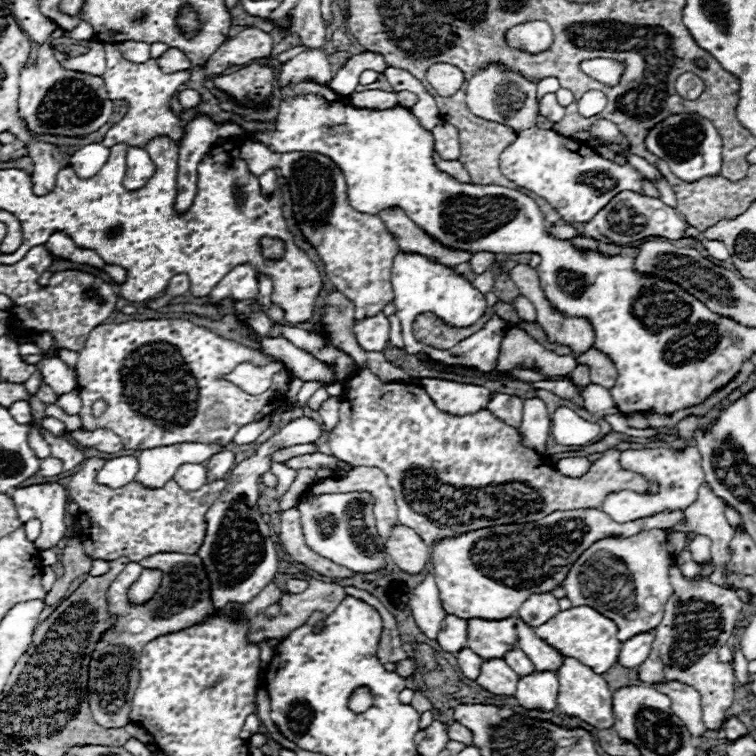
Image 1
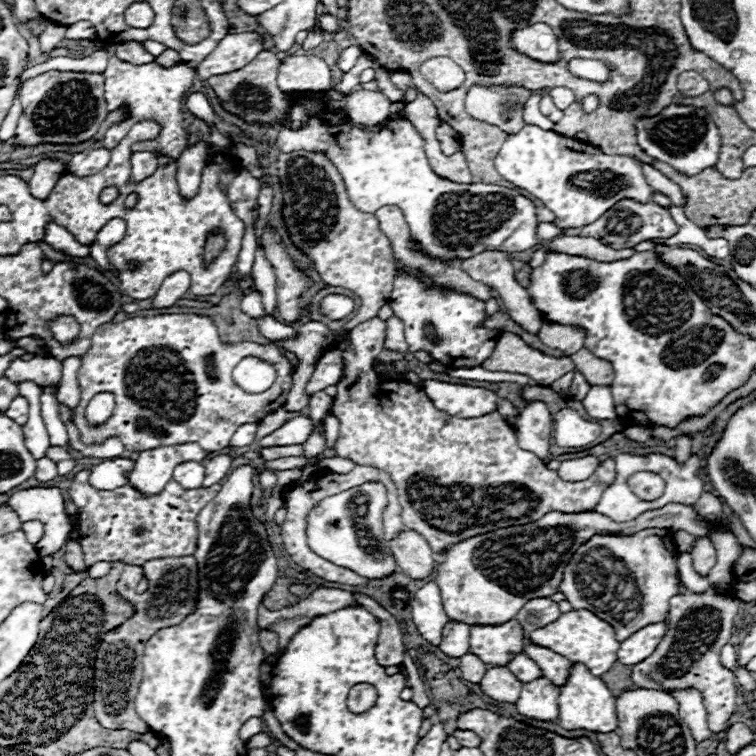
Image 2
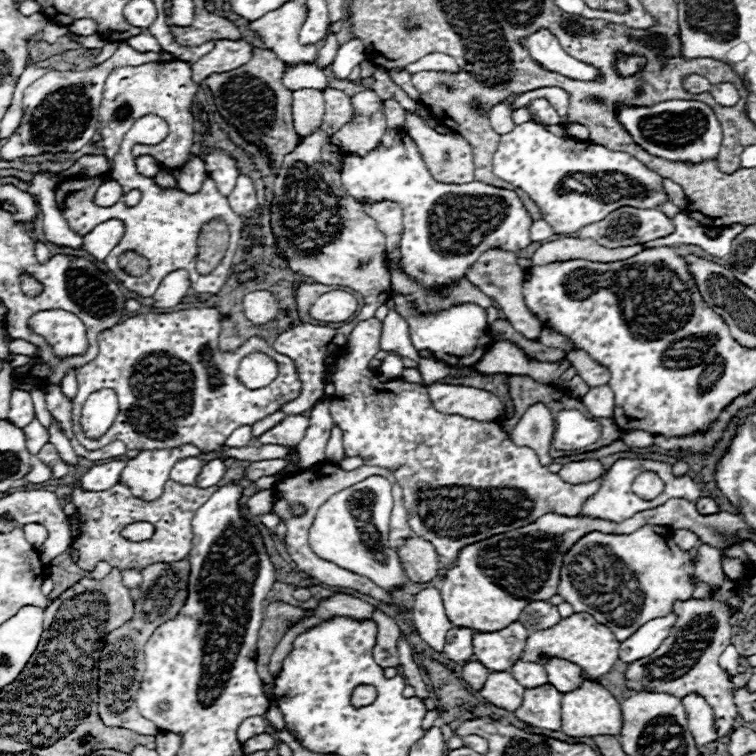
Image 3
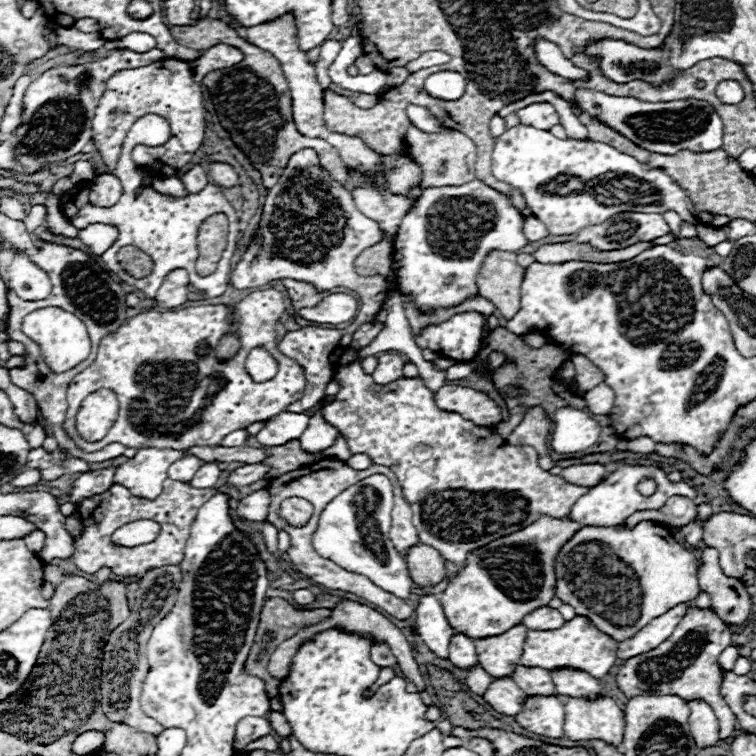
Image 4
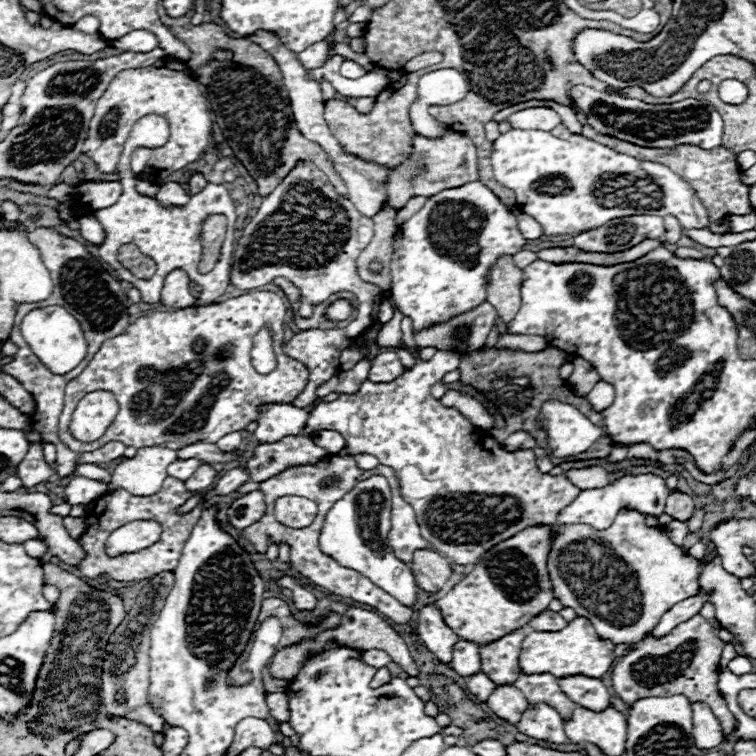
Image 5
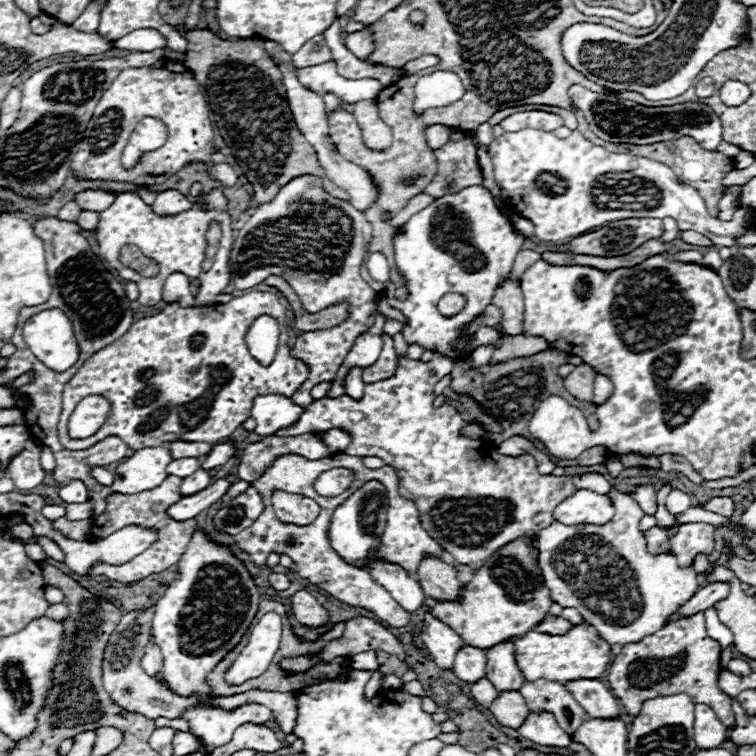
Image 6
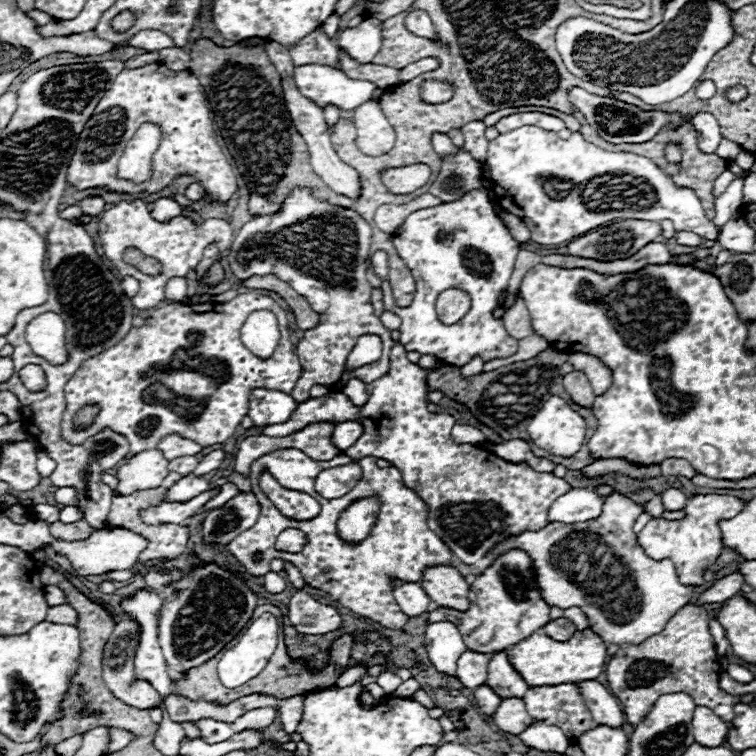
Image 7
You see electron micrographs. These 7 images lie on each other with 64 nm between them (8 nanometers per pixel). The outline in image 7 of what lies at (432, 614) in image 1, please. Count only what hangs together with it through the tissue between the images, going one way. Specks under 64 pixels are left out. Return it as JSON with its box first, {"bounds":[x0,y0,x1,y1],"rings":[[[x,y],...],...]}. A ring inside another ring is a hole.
{"bounds":[424,624,466,676],"rings":[[[428,624],[424,632],[428,660],[438,672],[456,676],[456,662],[466,652],[466,644],[454,624]]]}

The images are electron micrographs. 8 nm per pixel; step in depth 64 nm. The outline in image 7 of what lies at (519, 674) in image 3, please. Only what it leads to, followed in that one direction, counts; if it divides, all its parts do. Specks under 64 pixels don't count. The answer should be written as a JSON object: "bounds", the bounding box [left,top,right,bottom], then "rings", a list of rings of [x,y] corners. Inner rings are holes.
{"bounds":[524,684,594,744],"rings":[[[560,684],[558,688],[528,688],[526,696],[524,696],[528,714],[538,720],[538,722],[546,722],[546,724],[556,724],[558,728],[562,728],[562,732],[572,738],[570,742],[576,744],[576,740],[588,732],[594,726],[592,714],[586,708],[586,702],[580,694],[580,688],[576,684]]]}

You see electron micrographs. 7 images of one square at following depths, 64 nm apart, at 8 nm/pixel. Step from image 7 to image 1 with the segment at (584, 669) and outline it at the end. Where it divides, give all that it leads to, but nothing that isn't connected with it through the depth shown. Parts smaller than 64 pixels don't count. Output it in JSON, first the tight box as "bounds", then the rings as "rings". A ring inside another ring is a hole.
{"bounds":[534,606,622,674],"rings":[[[588,606],[562,610],[562,612],[558,612],[556,618],[538,626],[534,632],[548,646],[552,646],[554,650],[558,650],[560,654],[564,654],[568,658],[580,660],[582,664],[590,666],[596,674],[604,674],[606,670],[610,670],[616,664],[618,652],[622,646],[622,642],[616,638],[616,632],[618,632],[616,624],[612,620],[600,616],[600,612],[596,612]]]}

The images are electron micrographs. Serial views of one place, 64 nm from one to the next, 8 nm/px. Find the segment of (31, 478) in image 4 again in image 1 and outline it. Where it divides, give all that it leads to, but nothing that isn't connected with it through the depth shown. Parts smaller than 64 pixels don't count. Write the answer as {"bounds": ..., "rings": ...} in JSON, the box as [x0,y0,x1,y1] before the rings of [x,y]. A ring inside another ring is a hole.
{"bounds":[40,458,62,478],"rings":[[[44,458],[40,460],[40,474],[44,478],[52,478],[52,476],[58,476],[62,472],[62,462],[54,460],[54,458]]]}

